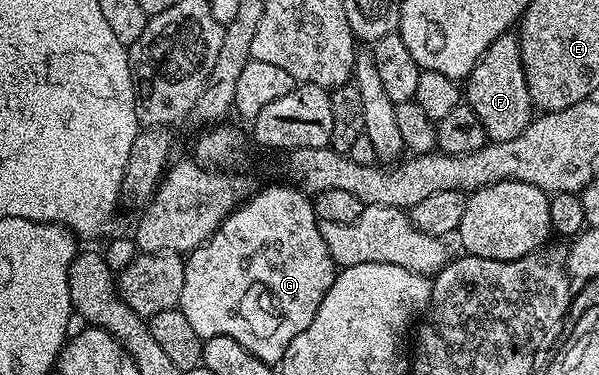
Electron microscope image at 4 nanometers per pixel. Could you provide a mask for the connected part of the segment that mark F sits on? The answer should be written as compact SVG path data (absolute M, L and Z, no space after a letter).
M515 32L503 33L486 47L478 64L468 72L466 84L462 89L463 96L474 115L478 115L478 123L482 123L489 142L506 142L526 131L534 116L534 106L524 78L520 39Z

